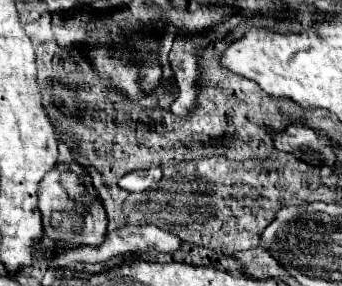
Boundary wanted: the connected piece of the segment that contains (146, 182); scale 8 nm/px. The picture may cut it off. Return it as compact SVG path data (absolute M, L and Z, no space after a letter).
M159 167L155 169L145 169L145 171L131 171L127 175L123 175L119 179L119 187L131 193L139 193L139 191L147 191L147 189L155 189L157 183L161 181L163 173Z

